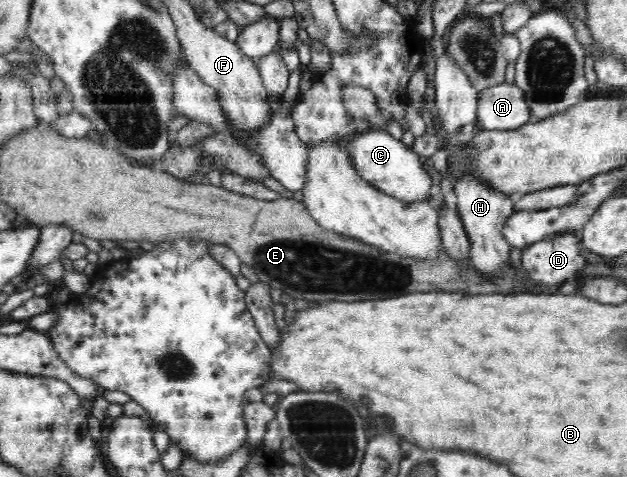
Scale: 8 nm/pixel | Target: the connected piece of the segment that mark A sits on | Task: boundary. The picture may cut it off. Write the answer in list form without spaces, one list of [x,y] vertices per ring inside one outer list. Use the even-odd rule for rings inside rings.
[[[502,83],[478,92],[477,119],[483,130],[505,131],[520,128],[531,120],[524,90],[514,83]]]

